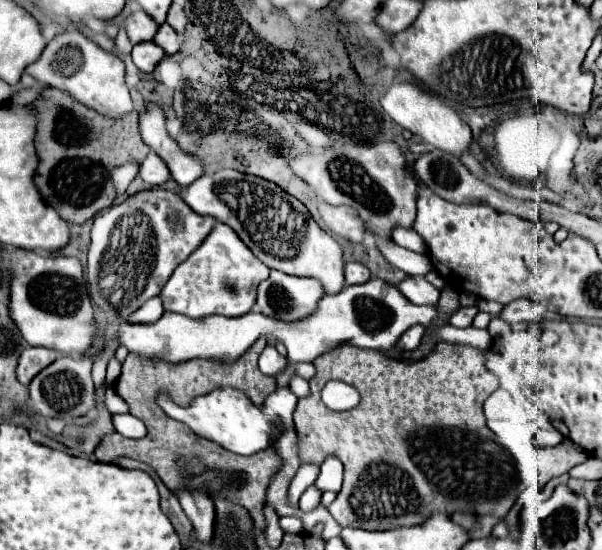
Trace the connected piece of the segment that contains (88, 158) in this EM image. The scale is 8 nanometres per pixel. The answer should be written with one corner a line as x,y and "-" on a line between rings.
55,87
45,89
39,95
39,99
35,101
35,107
37,107
35,147
37,147
39,159
41,159
39,169
37,169
37,177
35,177
35,185
39,187
43,199
59,211
61,219
65,219
67,223
85,223
85,221
93,219
93,215
97,211
113,205
117,191
111,183
111,171
119,165
125,165
127,161
135,161
141,165
141,161
151,151
139,135
137,113
131,111
119,119
105,117
105,115
99,115
95,109
73,99
67,91
61,91

